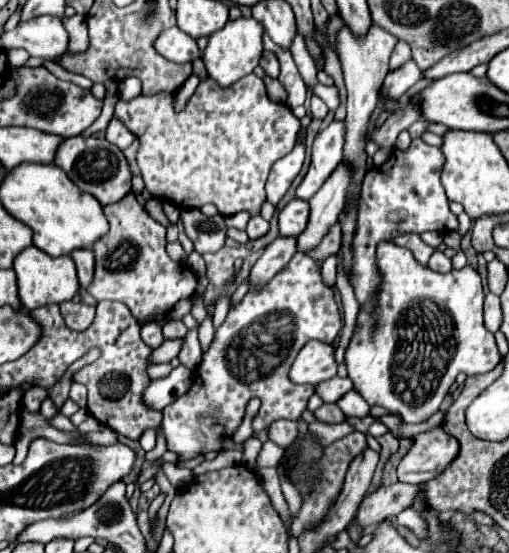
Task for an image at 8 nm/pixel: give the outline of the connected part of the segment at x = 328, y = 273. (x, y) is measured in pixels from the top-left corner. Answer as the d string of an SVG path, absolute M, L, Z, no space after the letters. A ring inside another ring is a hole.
M329 256L325 262L323 262L323 278L325 278L325 284L331 284L335 286L335 266L337 266L337 258L335 256Z

